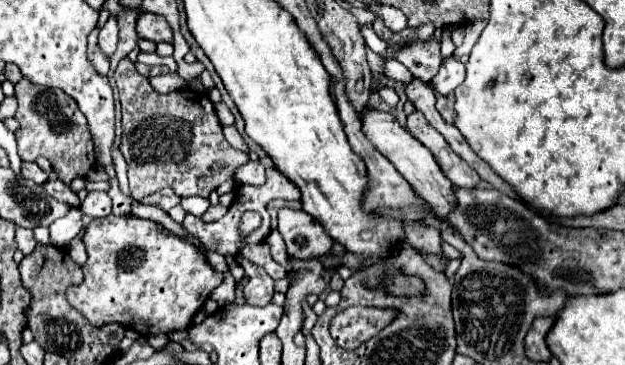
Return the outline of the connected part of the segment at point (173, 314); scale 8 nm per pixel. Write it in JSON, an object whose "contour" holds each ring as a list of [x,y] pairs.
{"contour":[[[107,215],[93,219],[83,233],[83,243],[89,253],[89,259],[83,265],[85,279],[79,285],[71,285],[65,297],[95,327],[119,323],[123,327],[135,329],[141,337],[169,335],[173,331],[189,329],[193,325],[195,313],[203,307],[209,293],[223,283],[223,273],[215,271],[195,245],[183,241],[175,233],[167,231],[161,223],[149,219],[139,219],[133,215]]]}

